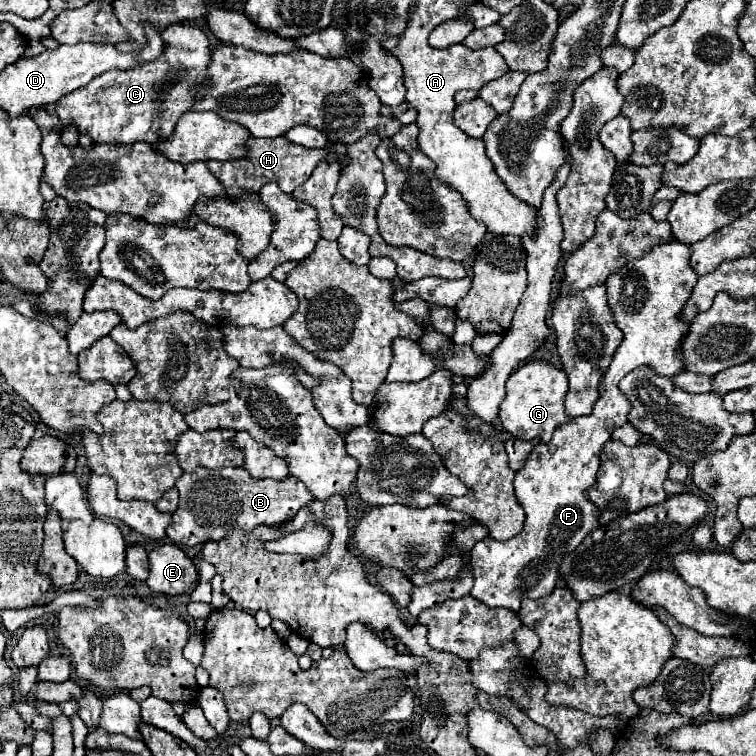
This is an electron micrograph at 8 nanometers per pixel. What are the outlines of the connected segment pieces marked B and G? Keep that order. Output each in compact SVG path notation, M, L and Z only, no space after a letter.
M225 467L225 469L195 469L193 473L183 473L177 479L177 491L179 491L179 507L171 517L171 525L165 529L167 537L175 541L181 547L195 547L203 545L205 541L219 541L225 537L225 533L233 527L241 529L253 529L257 525L279 525L297 515L297 511L313 501L313 495L305 487L303 481L297 477L287 477L285 481L273 481L273 479L253 479L245 469L237 467Z
M527 361L519 369L511 373L507 379L507 395L499 405L499 421L507 433L511 433L515 439L531 441L541 439L543 443L551 441L553 431L569 423L571 417L567 417L563 401L567 393L567 375L561 369L555 369L547 361Z

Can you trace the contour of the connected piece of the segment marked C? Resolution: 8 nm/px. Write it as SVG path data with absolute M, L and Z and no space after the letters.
M191 23L169 25L161 33L161 39L165 49L155 61L137 65L133 69L111 69L101 73L87 87L69 93L69 97L57 101L55 107L47 105L45 109L55 113L63 127L73 121L79 131L87 131L95 143L131 145L145 141L153 145L159 137L169 137L179 117L193 105L195 93L191 87L209 85L205 71L211 61L211 49L207 35Z

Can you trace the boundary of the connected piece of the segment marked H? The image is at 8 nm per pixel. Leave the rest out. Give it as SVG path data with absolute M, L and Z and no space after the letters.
M249 137L245 147L247 147L245 157L221 161L221 163L207 161L207 169L219 179L219 183L225 187L227 195L241 197L241 193L245 193L245 191L255 193L261 189L261 185L265 185L269 181L277 181L281 185L281 189L285 189L287 193L293 193L293 189L303 185L303 181L313 173L317 163L321 159L329 157L327 149L307 149L307 147L293 145L293 143L285 141L285 137L275 137L275 139Z

